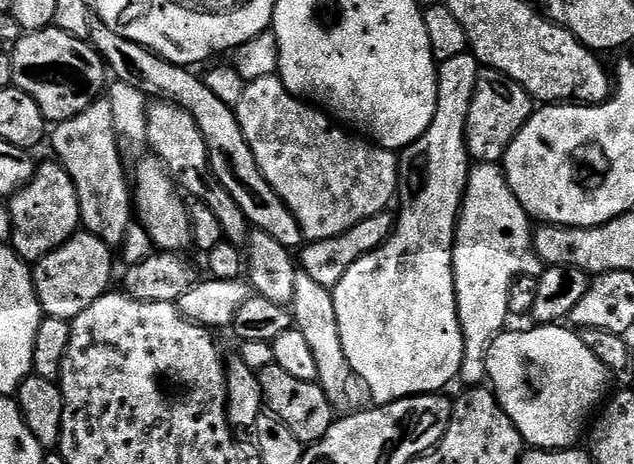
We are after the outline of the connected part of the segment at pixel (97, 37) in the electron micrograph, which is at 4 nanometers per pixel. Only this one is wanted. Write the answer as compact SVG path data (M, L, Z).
M98 20L91 23L89 41L107 63L107 69L113 75L114 81L137 88L137 92L146 94L148 99L171 102L189 112L193 120L197 120L201 136L205 136L205 144L209 148L211 167L217 180L221 180L233 200L237 200L237 205L241 207L241 212L245 212L252 227L265 231L269 236L273 236L273 240L277 240L292 252L298 251L304 245L305 239L301 224L297 224L297 216L289 212L281 196L273 192L269 180L265 180L261 168L257 168L253 148L249 148L245 132L241 132L241 124L233 107L211 92L199 74L197 76L188 67L165 60L160 54L154 54L141 44L133 44L133 40L125 40L125 36L113 32L113 28Z

